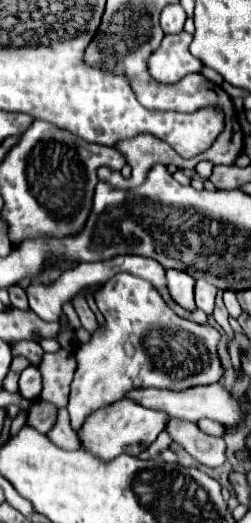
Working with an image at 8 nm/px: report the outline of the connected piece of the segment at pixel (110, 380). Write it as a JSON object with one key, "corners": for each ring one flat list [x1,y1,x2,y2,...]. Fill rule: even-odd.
{"corners":[[117,274,95,292,95,302,105,316,105,324,91,334,89,342,75,348,77,370,67,406,73,428,81,428,87,414,125,398,129,390,149,386,185,390,219,382,225,376,217,354,221,332,209,322,197,324,177,316,151,282]]}

